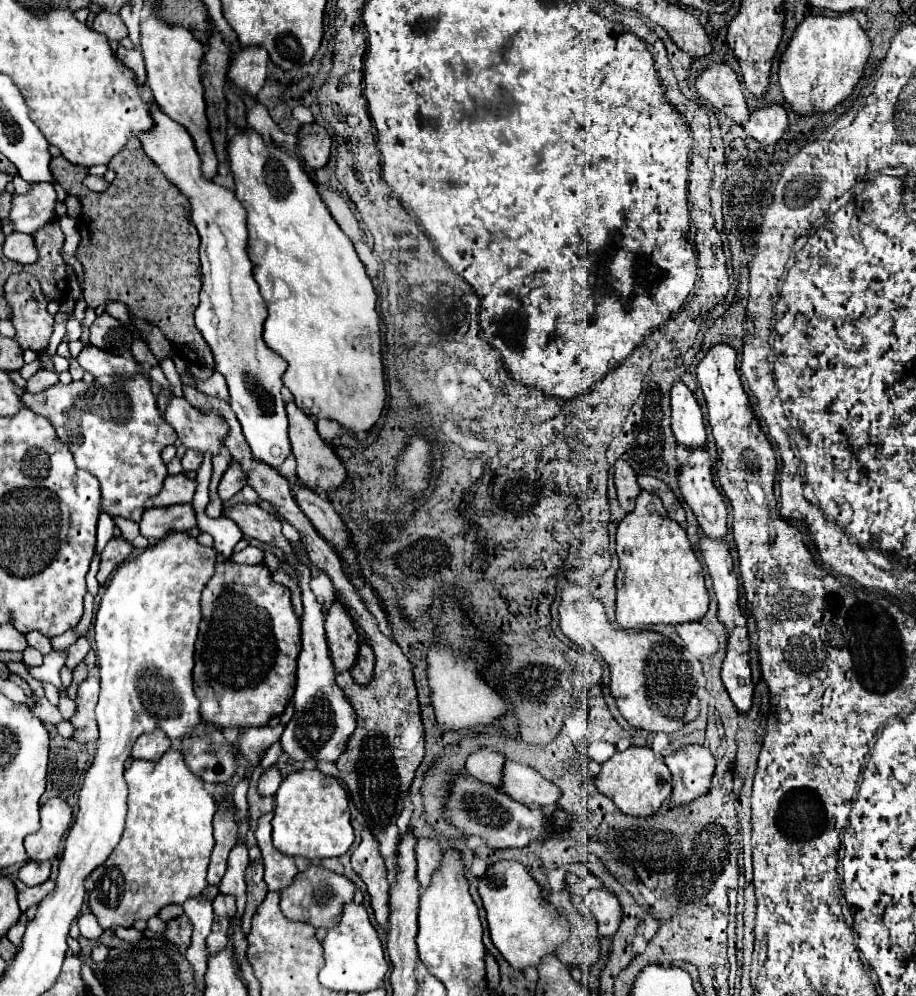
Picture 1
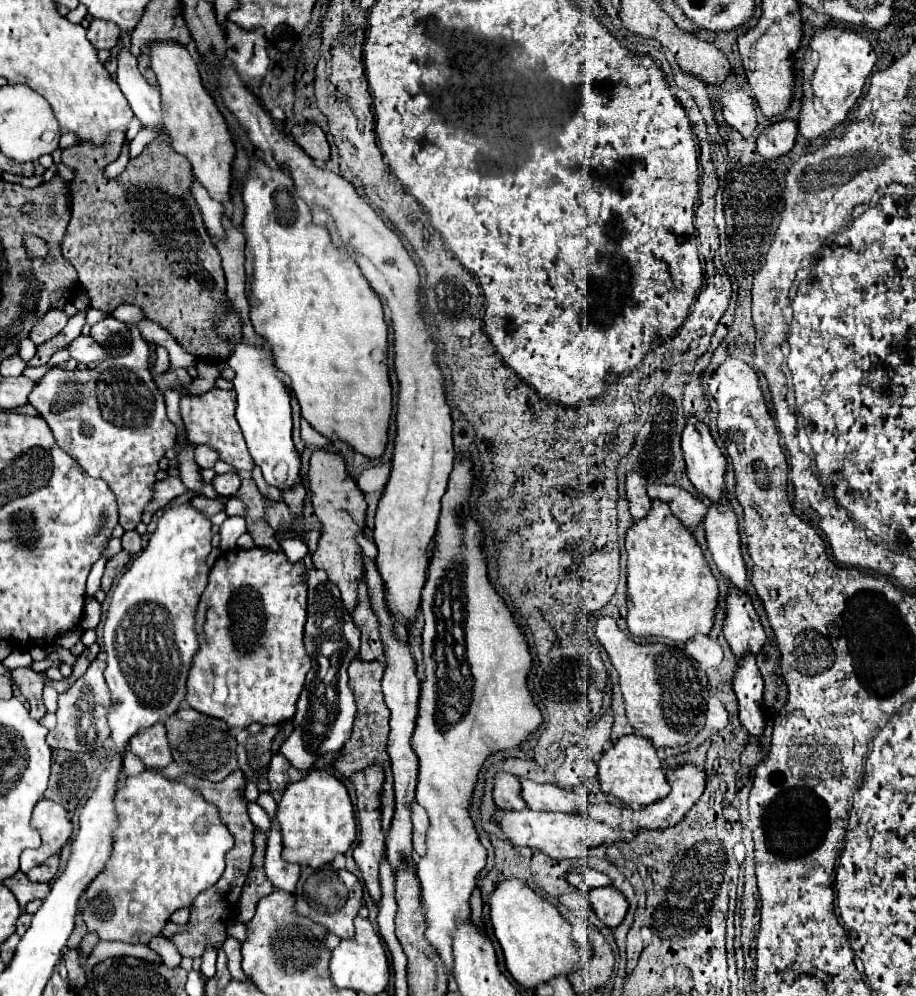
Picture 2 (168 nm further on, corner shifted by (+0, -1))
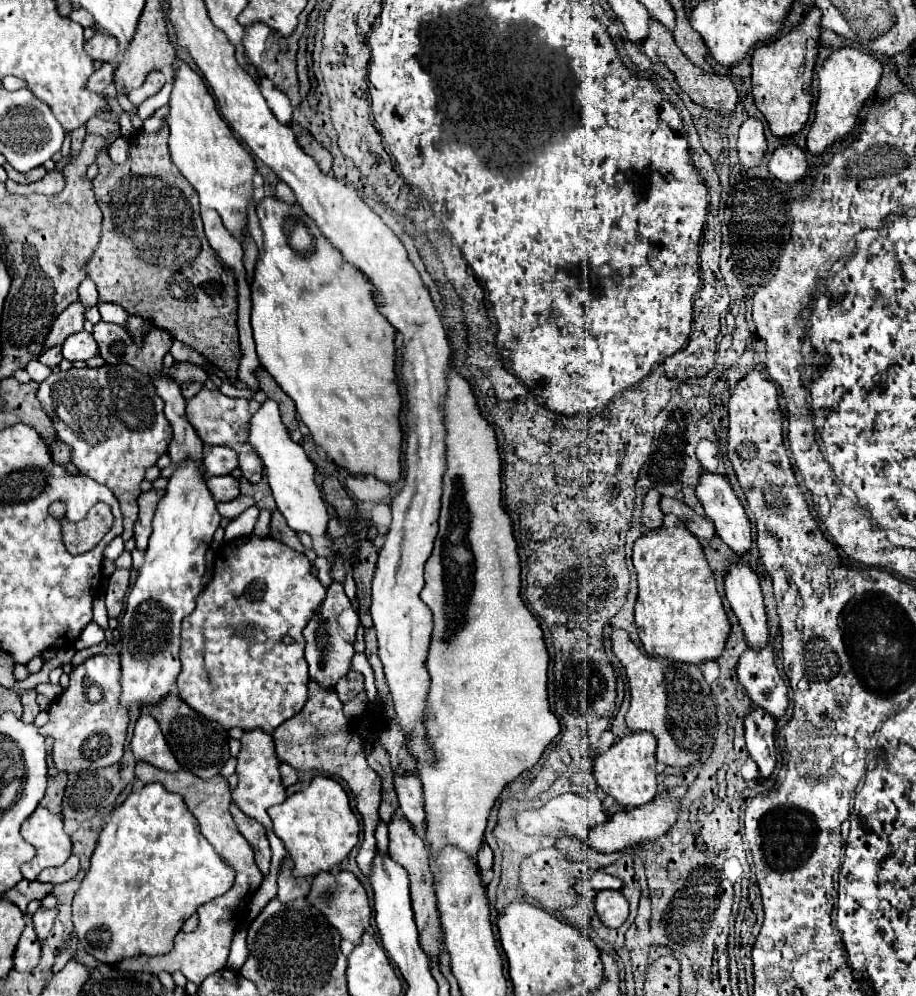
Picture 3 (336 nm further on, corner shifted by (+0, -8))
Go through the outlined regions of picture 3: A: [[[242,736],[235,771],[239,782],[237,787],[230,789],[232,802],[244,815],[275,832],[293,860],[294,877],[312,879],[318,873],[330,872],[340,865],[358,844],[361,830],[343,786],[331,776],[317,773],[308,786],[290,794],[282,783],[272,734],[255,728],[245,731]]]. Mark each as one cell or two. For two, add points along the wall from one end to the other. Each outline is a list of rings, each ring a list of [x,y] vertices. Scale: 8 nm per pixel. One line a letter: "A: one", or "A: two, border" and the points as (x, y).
A: two, border (289, 793), (280, 803), (273, 804), (266, 811), (272, 828)

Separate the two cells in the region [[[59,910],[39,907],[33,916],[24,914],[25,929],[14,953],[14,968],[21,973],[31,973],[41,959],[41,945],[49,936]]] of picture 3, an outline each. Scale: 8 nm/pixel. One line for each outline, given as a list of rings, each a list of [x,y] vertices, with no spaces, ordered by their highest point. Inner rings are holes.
[[[39,907],[35,914],[32,916],[32,923],[39,937],[39,940],[42,942],[49,936],[51,928],[56,921],[59,910],[57,907],[54,909],[46,909],[46,907]]]
[[[24,914],[25,929],[21,934],[19,943],[14,953],[14,968],[21,973],[31,973],[41,959],[41,945],[35,928],[32,923],[32,916]]]

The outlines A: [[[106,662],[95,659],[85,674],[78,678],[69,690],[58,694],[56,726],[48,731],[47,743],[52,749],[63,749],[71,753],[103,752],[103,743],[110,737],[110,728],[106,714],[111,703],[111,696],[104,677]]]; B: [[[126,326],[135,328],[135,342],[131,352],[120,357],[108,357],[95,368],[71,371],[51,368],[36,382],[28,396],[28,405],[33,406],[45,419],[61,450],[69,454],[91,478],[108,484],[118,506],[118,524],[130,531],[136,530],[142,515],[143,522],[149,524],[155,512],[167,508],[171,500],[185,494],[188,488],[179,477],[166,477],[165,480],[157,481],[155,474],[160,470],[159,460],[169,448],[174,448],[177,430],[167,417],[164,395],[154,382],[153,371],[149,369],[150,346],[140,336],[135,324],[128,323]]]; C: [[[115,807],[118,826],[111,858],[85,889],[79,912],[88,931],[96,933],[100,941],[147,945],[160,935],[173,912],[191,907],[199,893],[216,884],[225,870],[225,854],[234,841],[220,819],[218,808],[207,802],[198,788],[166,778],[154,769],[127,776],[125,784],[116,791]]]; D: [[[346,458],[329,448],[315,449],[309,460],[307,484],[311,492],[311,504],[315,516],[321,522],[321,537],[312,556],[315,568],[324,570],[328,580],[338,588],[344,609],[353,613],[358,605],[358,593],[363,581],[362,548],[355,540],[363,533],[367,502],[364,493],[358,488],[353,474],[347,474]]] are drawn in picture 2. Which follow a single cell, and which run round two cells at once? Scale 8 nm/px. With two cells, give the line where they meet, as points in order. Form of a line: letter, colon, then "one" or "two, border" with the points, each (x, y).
A: one
B: two, border (157, 481), (152, 487), (152, 497), (143, 509), (142, 514)
C: one
D: one

